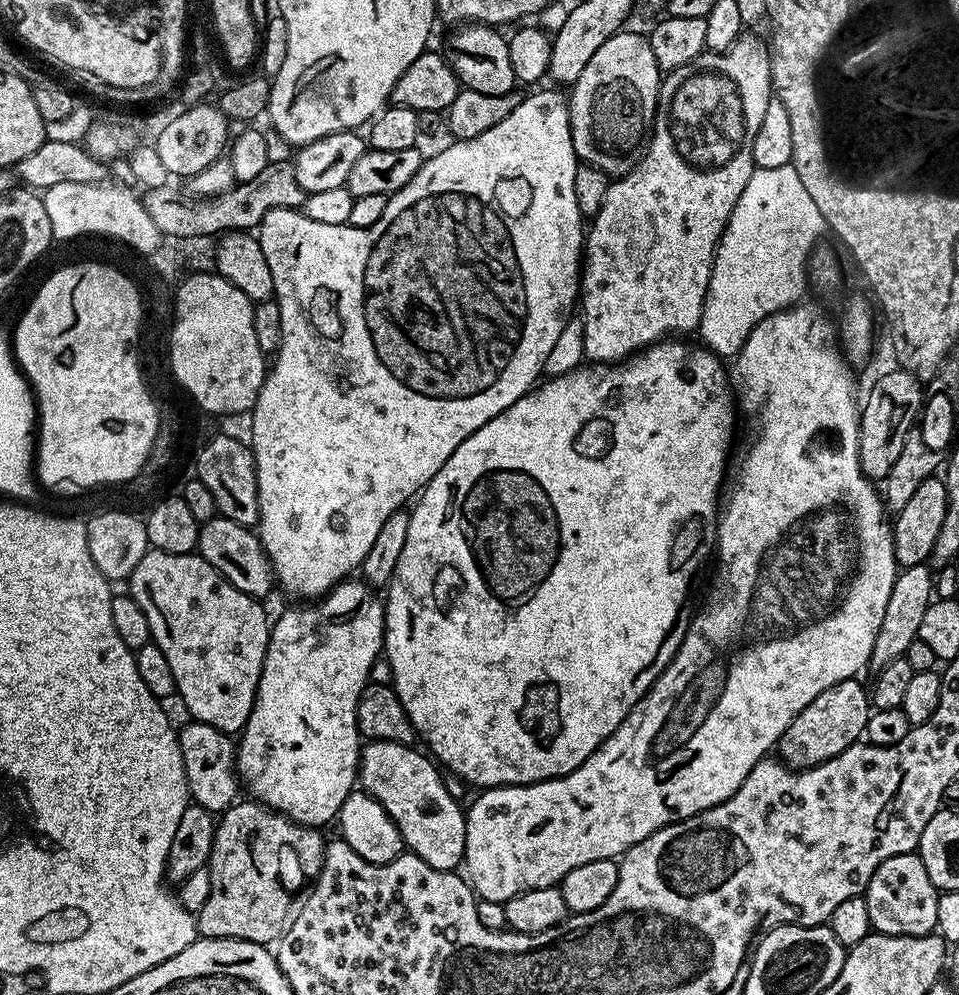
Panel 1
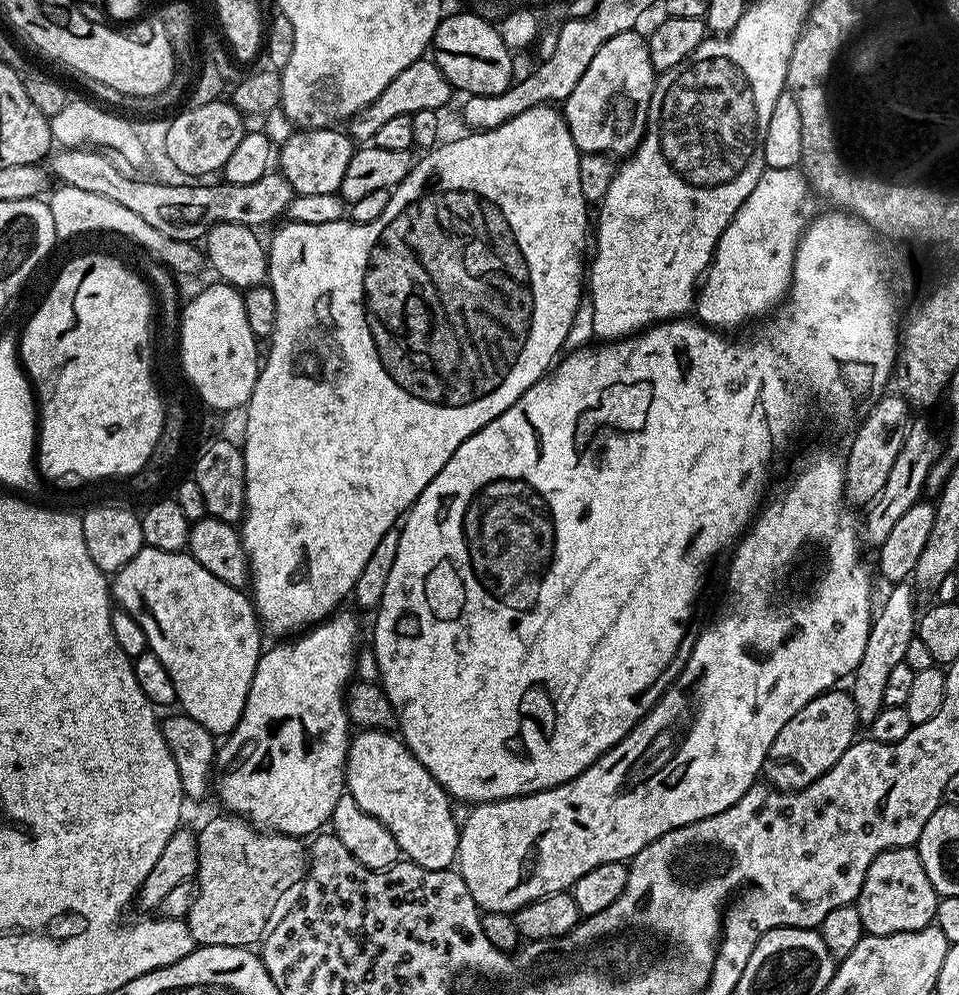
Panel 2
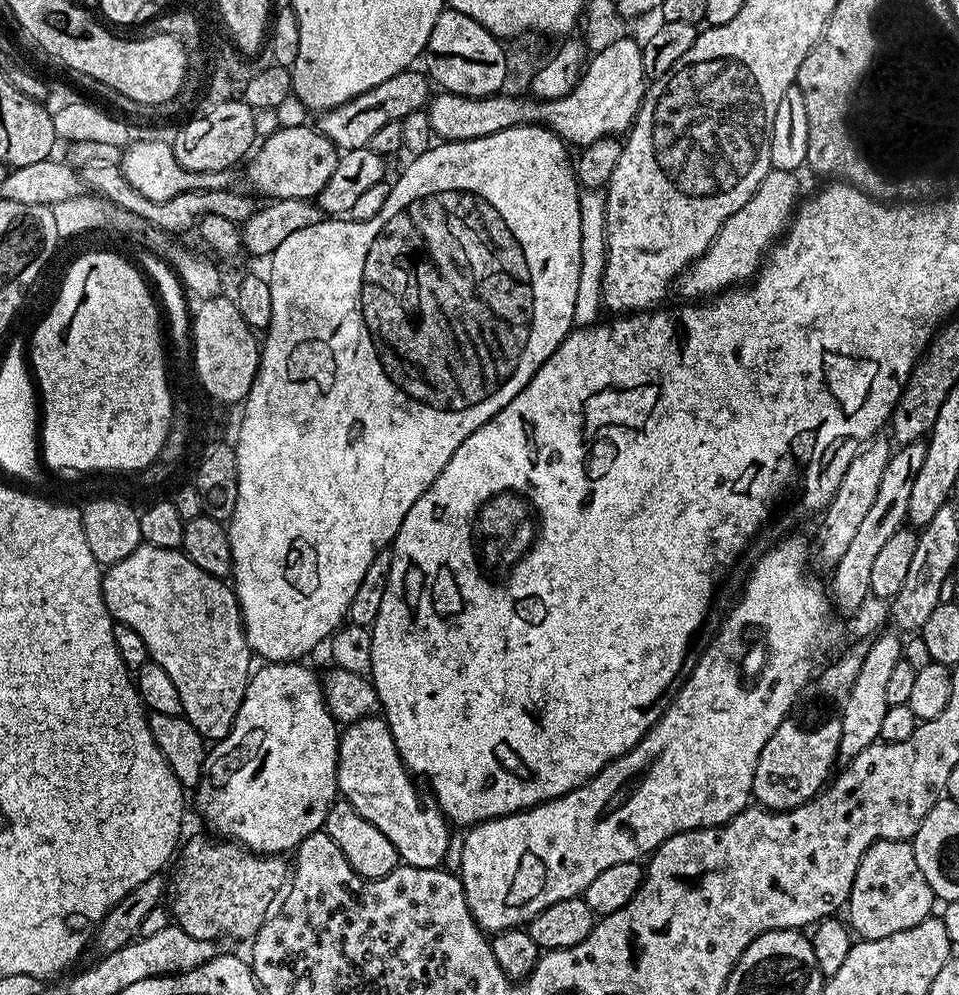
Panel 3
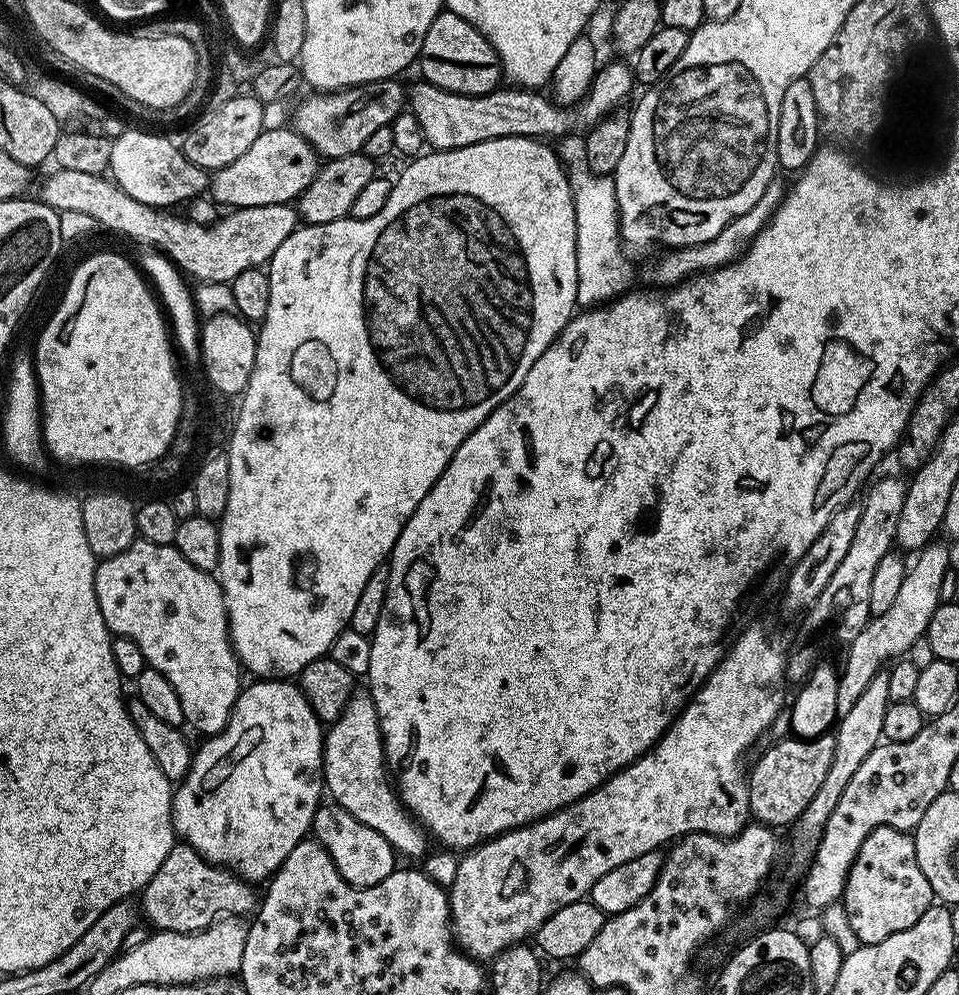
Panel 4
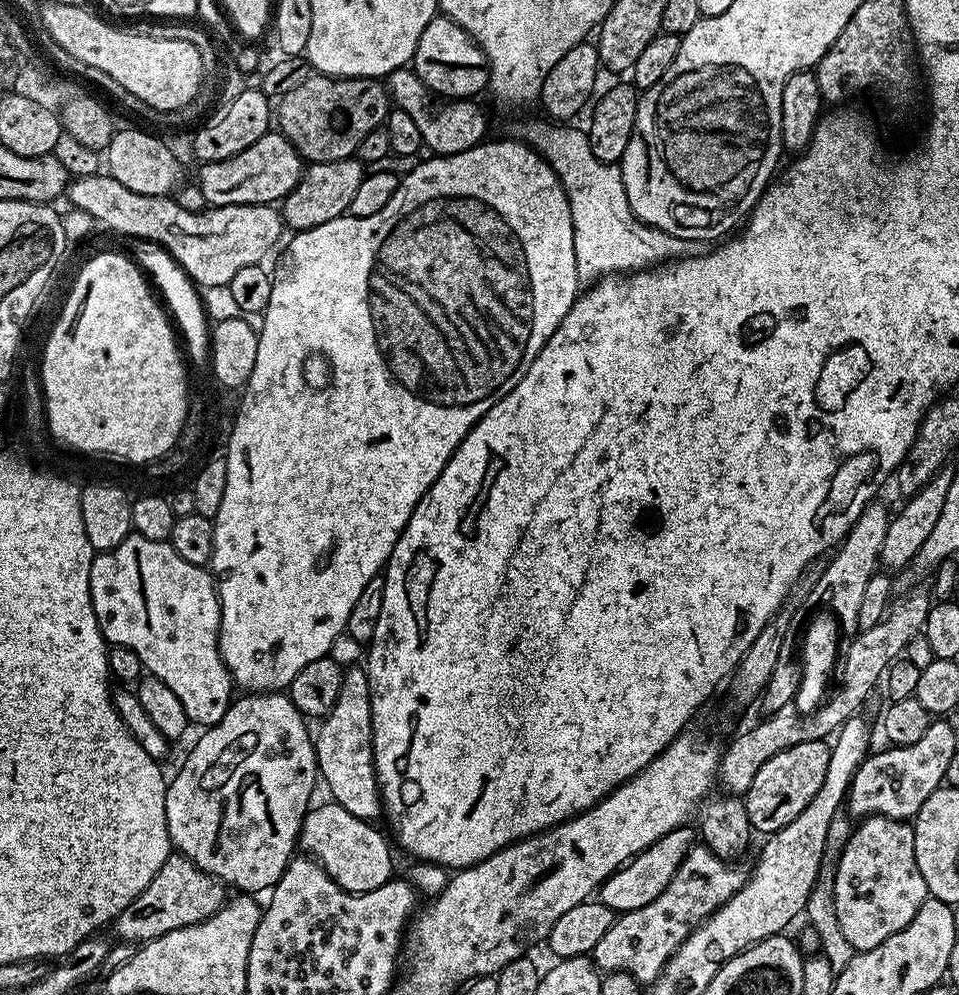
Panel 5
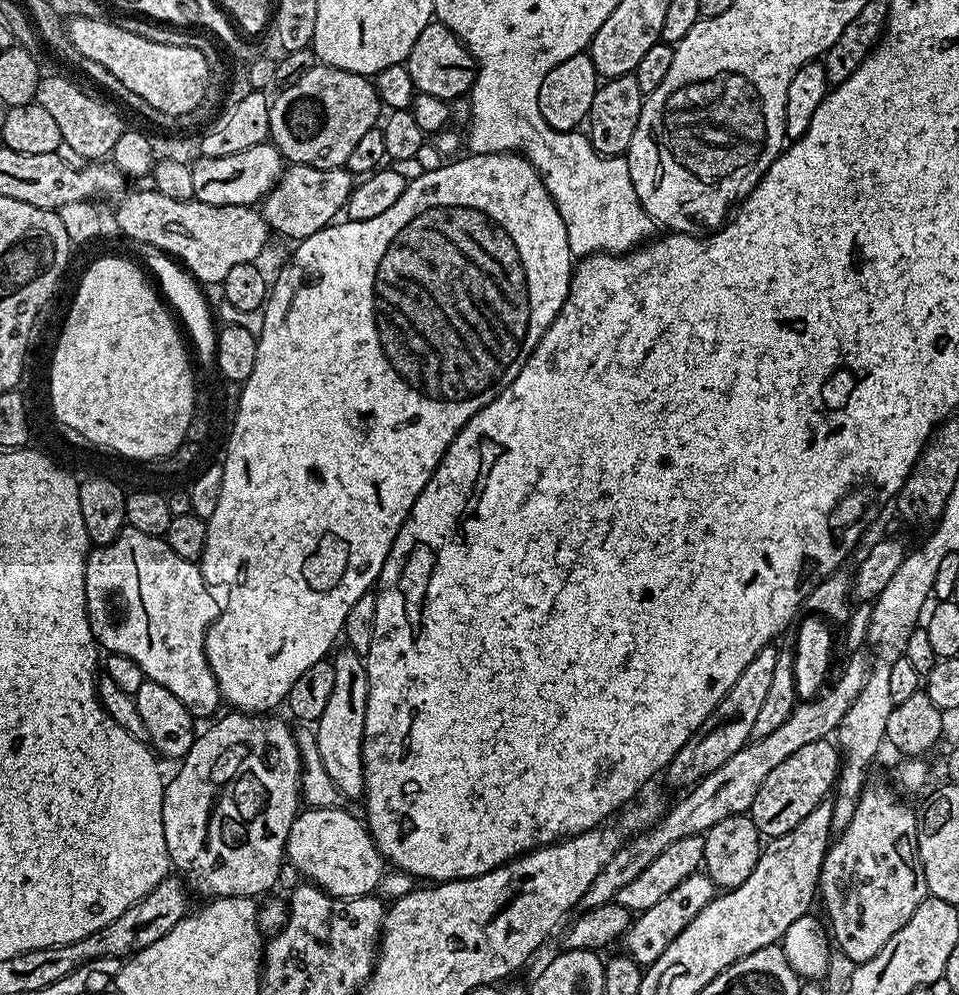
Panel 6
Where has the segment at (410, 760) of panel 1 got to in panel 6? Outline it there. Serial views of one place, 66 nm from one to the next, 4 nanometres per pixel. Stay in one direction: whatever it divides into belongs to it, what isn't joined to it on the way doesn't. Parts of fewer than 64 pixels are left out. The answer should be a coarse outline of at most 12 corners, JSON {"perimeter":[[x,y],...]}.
{"perimeter":[[340,646],[314,731],[341,797],[364,794],[368,675]]}

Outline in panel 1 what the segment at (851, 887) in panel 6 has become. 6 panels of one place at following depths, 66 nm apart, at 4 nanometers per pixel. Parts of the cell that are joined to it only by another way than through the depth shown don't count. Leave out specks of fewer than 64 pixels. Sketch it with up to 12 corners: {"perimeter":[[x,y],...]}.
{"perimeter":[[916,852],[886,858],[863,897],[875,931],[936,932],[940,892]]}

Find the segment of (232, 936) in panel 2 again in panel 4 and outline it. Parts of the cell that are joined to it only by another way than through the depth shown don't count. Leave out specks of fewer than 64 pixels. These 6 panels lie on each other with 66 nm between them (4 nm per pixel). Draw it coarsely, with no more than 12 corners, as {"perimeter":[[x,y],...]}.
{"perimeter":[[177,842],[138,904],[195,934],[255,913],[258,892]]}

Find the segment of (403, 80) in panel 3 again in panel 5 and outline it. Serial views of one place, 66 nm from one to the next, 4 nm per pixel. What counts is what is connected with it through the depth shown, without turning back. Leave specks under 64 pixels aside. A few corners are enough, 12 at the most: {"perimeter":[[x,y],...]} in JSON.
{"perimeter":[[312,74],[278,128],[313,164],[355,157],[387,121],[379,79]]}

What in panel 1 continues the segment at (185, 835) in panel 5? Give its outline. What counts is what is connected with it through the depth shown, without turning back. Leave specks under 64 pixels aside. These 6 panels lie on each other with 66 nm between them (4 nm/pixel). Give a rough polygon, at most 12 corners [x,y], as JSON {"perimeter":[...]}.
{"perimeter":[[384,600],[275,617],[236,774],[323,829],[357,787]]}

